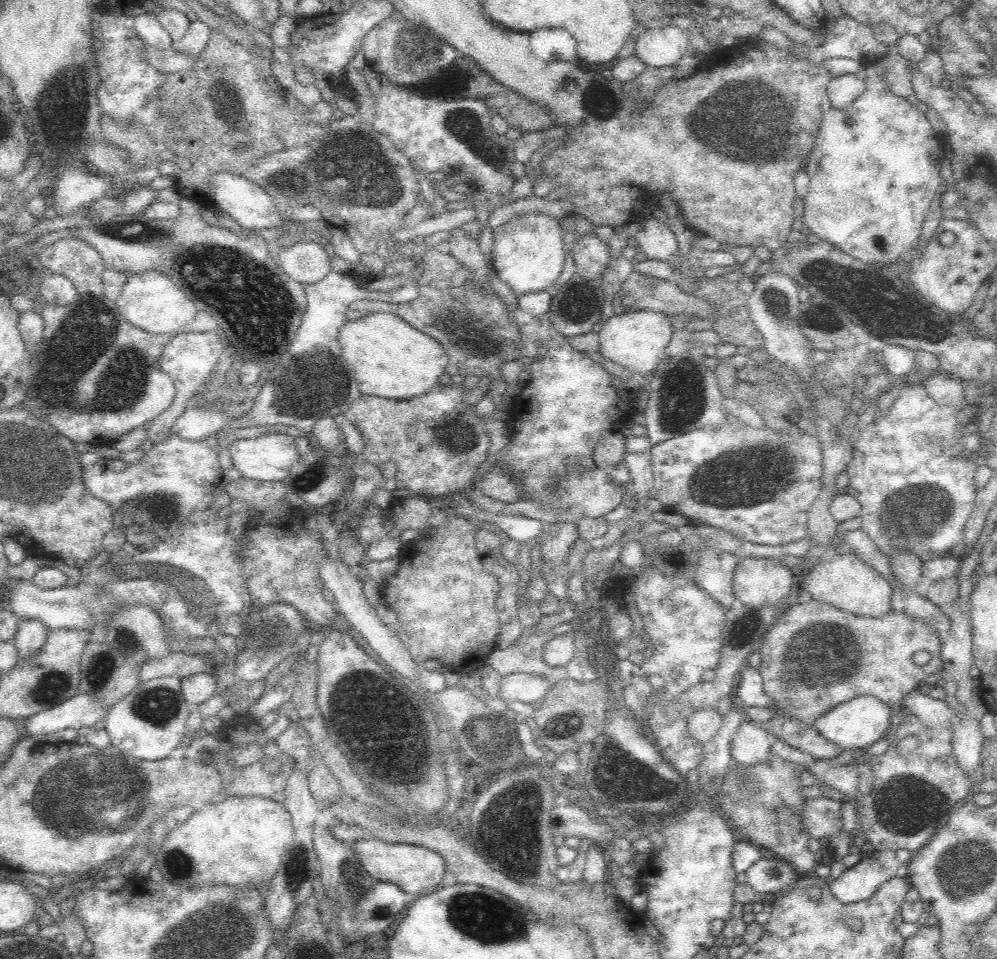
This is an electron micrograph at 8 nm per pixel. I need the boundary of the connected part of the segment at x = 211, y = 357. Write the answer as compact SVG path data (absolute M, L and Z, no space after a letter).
M188 332L188 334L178 334L166 348L164 348L164 358L162 358L162 370L170 374L170 378L176 384L176 396L172 406L160 414L154 422L154 426L148 430L148 438L152 438L152 442L160 442L164 438L168 438L172 434L172 426L176 424L176 420L188 410L188 402L192 402L192 398L198 394L198 390L202 388L202 384L208 380L208 376L212 372L216 372L216 366L220 362L220 356L224 354L224 342L216 332Z

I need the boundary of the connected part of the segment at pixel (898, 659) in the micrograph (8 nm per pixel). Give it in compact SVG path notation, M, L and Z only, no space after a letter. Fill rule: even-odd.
M812 600L808 604L784 608L774 628L766 632L764 644L758 650L762 656L758 670L764 680L766 696L774 702L774 710L778 708L784 716L804 720L806 728L812 728L820 716L858 696L874 696L888 706L902 704L902 700L912 690L926 688L928 682L934 682L934 674L942 672L942 644L944 642L926 622L914 620L902 612L890 612L884 618L860 618L854 614L844 614L824 602ZM918 652L928 652L932 660L924 666L918 666L914 662Z

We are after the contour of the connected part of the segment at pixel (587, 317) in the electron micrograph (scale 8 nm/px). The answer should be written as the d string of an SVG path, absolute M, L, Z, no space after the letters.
M574 274L570 282L558 288L558 296L546 312L548 322L566 338L592 332L600 322L602 304L606 302L600 284L602 280L586 280Z

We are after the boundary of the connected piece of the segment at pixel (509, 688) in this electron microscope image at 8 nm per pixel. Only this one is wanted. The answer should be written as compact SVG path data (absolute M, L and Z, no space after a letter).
M510 674L502 678L500 694L502 698L520 700L526 704L536 702L536 706L544 700L544 696L550 690L550 682L542 676L530 676L530 674Z

